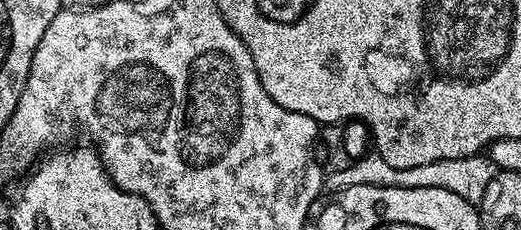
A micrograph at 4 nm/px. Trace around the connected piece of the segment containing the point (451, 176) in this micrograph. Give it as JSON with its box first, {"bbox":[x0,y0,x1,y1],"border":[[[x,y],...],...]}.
{"bbox":[327,155,495,207],"border":[[[366,155],[349,162],[347,167],[332,170],[327,177],[327,185],[333,191],[340,191],[352,185],[382,185],[383,187],[439,187],[459,195],[459,199],[467,199],[474,207],[480,206],[483,191],[487,191],[487,183],[491,183],[495,169],[488,156],[478,155],[463,159],[447,159],[435,163],[423,163],[419,167],[391,167],[382,157]]]}

